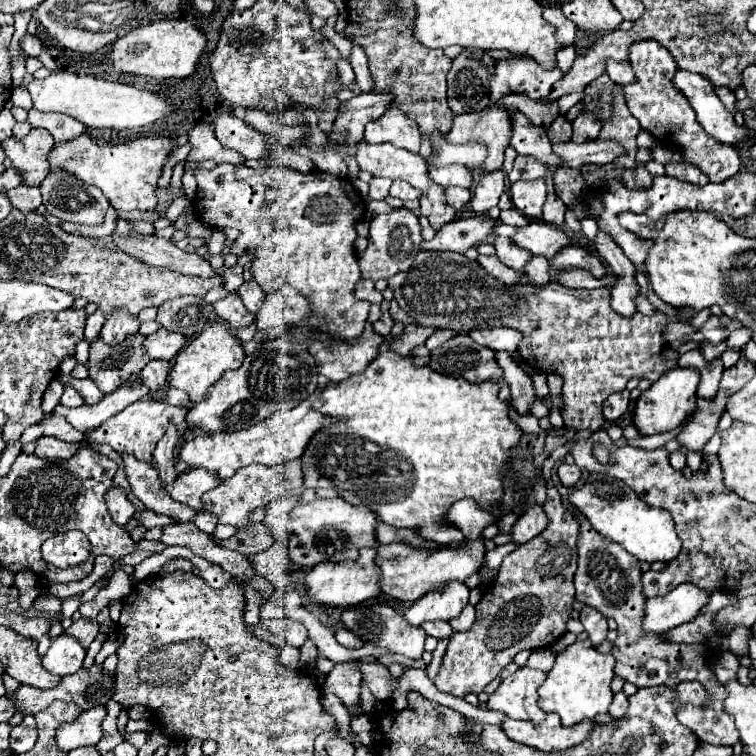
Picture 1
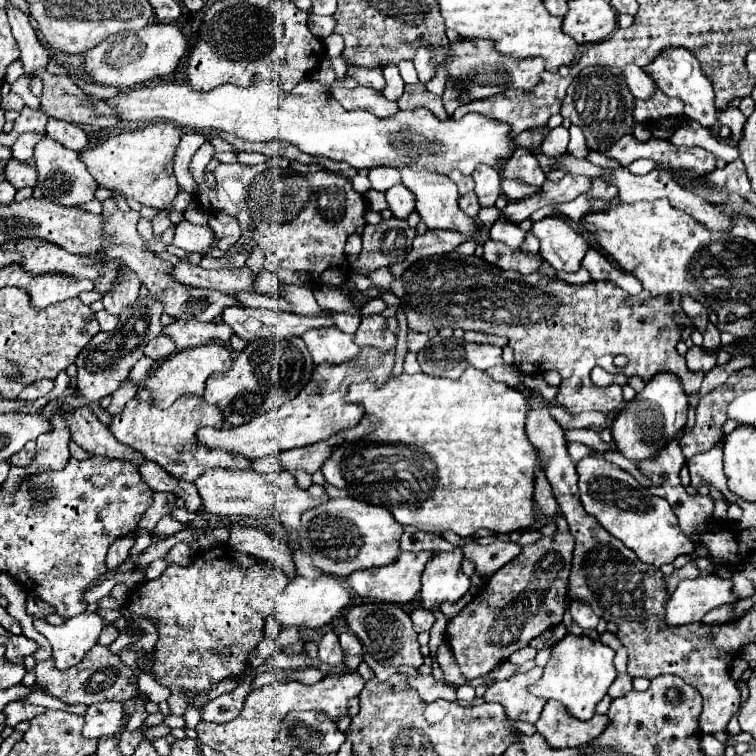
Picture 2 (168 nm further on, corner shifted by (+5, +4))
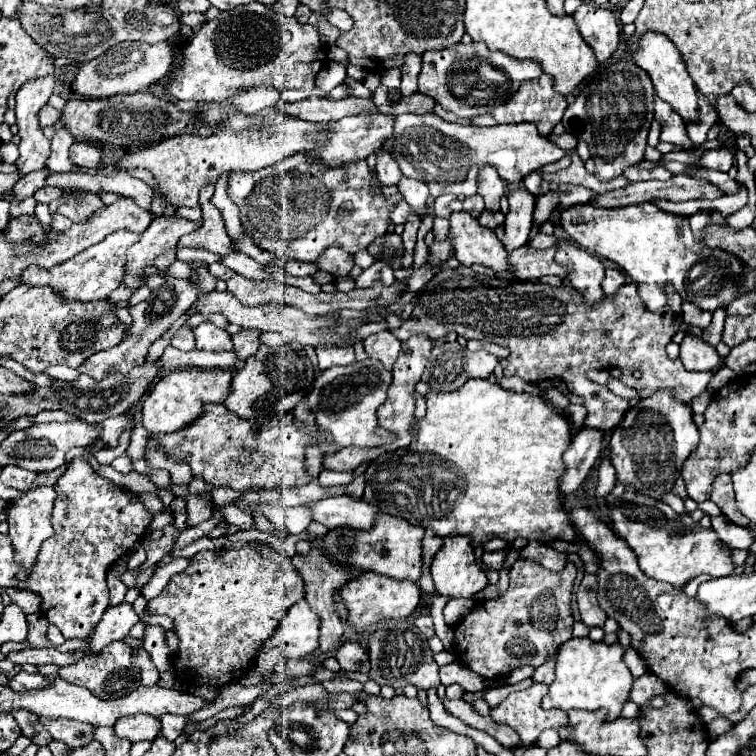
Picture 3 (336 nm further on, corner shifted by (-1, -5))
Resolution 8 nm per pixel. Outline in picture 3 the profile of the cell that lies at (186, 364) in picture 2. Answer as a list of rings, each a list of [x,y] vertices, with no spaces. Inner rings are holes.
[[[179,367],[169,375],[161,377],[147,399],[143,401],[143,425],[149,433],[171,433],[201,415],[201,407],[207,401],[223,403],[229,395],[229,381],[233,373],[231,369],[199,369],[199,367]]]

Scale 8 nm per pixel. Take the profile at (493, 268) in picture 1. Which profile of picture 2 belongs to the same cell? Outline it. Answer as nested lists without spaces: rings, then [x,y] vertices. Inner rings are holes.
[[[487,240],[483,248],[485,248],[483,258],[503,270],[517,270],[521,274],[531,274],[531,272],[537,272],[543,264],[543,258],[539,254],[535,256],[535,254],[527,254],[521,250],[511,250],[503,242]]]

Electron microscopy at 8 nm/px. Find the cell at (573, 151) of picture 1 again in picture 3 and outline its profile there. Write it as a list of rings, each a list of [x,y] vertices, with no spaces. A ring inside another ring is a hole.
[[[721,147],[717,151],[705,151],[699,159],[701,167],[715,169],[715,171],[729,171],[733,165],[733,151],[729,147]]]

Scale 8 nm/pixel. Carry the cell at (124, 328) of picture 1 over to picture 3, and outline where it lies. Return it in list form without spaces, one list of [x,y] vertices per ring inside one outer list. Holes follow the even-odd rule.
[[[177,215],[173,217],[157,217],[145,231],[145,235],[139,237],[135,245],[129,247],[127,251],[127,265],[125,265],[125,277],[123,285],[129,289],[139,289],[147,285],[147,275],[143,275],[143,269],[153,265],[153,259],[157,255],[175,249],[175,243],[179,241],[181,235],[187,235],[195,231],[199,225],[187,219],[181,219]]]

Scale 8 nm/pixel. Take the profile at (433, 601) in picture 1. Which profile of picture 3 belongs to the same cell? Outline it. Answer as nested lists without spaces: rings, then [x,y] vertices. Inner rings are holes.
[[[449,535],[443,539],[441,551],[431,563],[431,577],[439,595],[457,599],[473,597],[489,581],[483,569],[475,563],[471,539],[465,535]]]

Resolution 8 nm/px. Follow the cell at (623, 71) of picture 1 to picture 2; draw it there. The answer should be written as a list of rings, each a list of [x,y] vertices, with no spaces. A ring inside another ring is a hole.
[[[627,66],[627,68],[623,68],[623,78],[627,78],[627,86],[635,98],[641,98],[641,100],[653,98],[655,82],[643,72],[643,68]]]

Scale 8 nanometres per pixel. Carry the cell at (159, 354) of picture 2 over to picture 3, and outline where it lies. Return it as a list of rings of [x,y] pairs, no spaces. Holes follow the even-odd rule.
[[[181,327],[175,331],[171,345],[179,351],[193,351],[195,349],[195,337],[193,337],[193,329],[189,327]]]

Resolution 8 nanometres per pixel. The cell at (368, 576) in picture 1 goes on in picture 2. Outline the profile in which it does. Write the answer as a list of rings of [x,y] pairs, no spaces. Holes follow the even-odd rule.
[[[327,574],[317,580],[307,580],[303,576],[297,576],[289,582],[289,586],[283,590],[279,602],[277,602],[277,620],[281,628],[321,628],[329,624],[339,612],[351,602],[349,590],[341,588],[341,584],[335,580],[335,576]]]

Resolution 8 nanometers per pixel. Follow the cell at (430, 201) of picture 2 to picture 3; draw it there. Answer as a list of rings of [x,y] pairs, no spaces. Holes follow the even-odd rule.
[[[459,211],[449,217],[449,241],[455,251],[455,257],[461,265],[471,267],[473,263],[481,263],[485,267],[493,267],[497,277],[513,281],[515,277],[509,273],[507,251],[495,233],[487,227],[481,227],[477,219],[469,213]]]

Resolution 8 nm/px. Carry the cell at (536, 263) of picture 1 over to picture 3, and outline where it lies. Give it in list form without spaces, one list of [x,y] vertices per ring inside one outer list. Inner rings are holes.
[[[539,233],[539,235],[535,235],[535,237],[529,241],[529,245],[531,245],[533,249],[549,249],[549,247],[555,245],[555,235],[543,235],[543,233]]]

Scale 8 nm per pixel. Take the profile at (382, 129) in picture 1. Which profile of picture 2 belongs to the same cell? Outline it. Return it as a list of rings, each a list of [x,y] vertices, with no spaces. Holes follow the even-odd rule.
[[[331,84],[329,86],[329,96],[335,98],[347,110],[361,108],[361,110],[367,110],[367,112],[379,116],[379,118],[391,116],[391,114],[395,114],[399,110],[397,104],[389,102],[381,92],[371,90],[371,88],[363,88],[363,86],[343,88],[339,84]]]

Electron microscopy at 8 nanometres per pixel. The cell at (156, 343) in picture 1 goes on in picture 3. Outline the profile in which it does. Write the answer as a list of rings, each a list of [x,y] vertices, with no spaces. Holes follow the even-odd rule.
[[[201,323],[193,333],[195,333],[197,349],[201,349],[201,351],[213,351],[213,353],[233,351],[231,335],[213,323]]]

